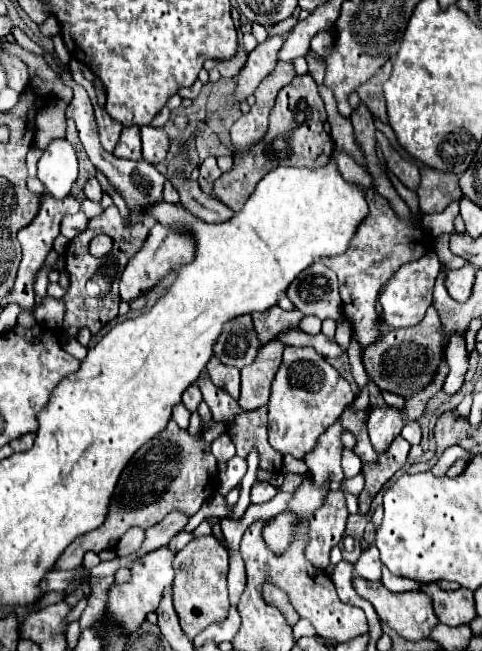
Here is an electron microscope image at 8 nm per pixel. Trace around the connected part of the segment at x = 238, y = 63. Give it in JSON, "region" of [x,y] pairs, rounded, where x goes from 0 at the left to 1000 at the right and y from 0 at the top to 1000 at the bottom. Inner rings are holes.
{"region":[[[496,75],[496,81],[475,94],[425,94],[425,106],[429,109],[450,106],[459,112],[459,118],[488,118],[504,106],[508,94],[512,94],[512,78]]]}

